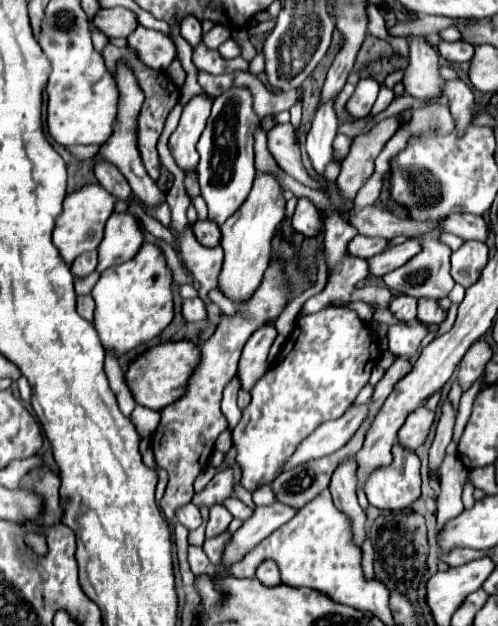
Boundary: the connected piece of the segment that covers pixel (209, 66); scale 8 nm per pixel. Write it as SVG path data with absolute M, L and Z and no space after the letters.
M201 41L195 49L193 49L193 63L197 69L203 69L211 75L221 75L225 73L231 73L235 70L243 70L248 72L249 62L244 60L241 56L238 56L231 60L225 60L217 51L213 49L207 49L205 43Z

